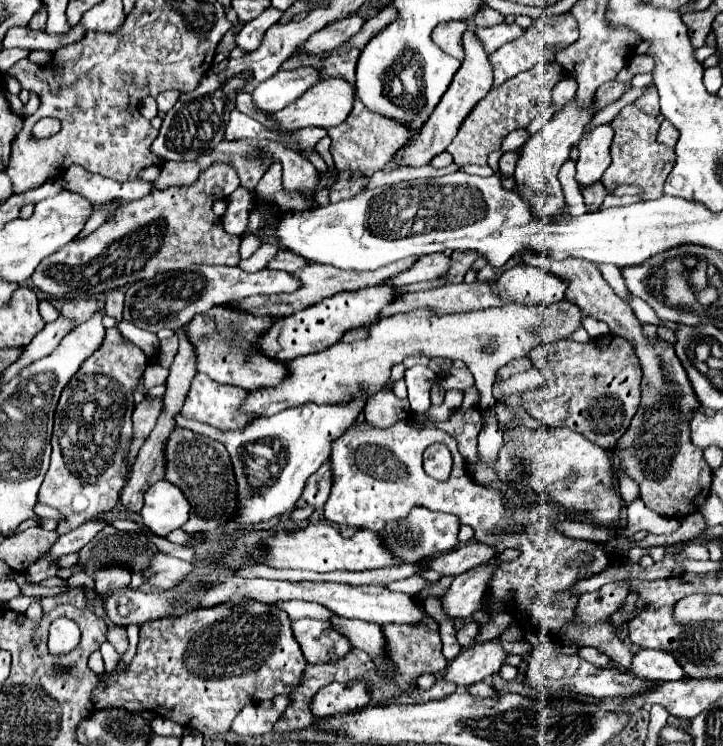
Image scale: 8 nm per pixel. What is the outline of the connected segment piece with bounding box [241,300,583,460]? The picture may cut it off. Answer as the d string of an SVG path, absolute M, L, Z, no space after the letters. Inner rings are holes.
M561 300L549 308L511 304L503 308L487 308L445 316L437 316L429 310L397 314L369 326L367 330L369 336L365 340L357 340L351 344L337 342L323 352L299 356L287 362L285 382L269 388L249 390L247 398L241 404L241 412L255 416L269 416L285 408L301 406L305 402L317 402L317 404L347 402L349 396L353 396L361 384L369 394L375 394L377 388L381 388L381 384L389 378L389 366L393 366L395 362L403 362L407 356L429 356L429 358L441 356L449 360L463 360L465 366L475 376L477 390L481 392L479 404L485 416L485 428L479 434L479 456L483 460L495 460L503 444L497 414L493 412L495 402L491 388L495 384L495 372L513 358L529 356L529 352L535 348L537 342L555 342L569 338L571 332L581 326L581 320L583 312L569 300ZM485 346L491 346L493 352L489 354L483 352Z

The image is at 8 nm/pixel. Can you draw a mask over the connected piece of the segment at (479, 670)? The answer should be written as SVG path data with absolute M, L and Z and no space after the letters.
M495 642L475 644L463 652L447 666L443 680L453 682L455 686L471 686L481 680L487 680L505 664L507 652Z

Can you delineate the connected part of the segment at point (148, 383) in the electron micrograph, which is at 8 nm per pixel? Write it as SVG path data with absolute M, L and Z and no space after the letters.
M155 364L155 366L147 366L145 374L143 374L143 394L145 398L149 398L149 388L157 386L157 384L165 384L167 380L167 368L163 368L161 364Z

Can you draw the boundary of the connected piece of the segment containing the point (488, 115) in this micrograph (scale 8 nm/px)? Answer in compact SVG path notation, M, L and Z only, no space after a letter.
M535 64L523 74L517 74L515 78L507 80L505 84L491 88L489 94L471 110L471 114L465 118L465 122L459 128L459 134L455 140L449 144L447 152L453 156L455 164L467 166L467 164L477 164L485 166L487 164L487 154L491 150L501 150L503 138L517 128L527 128L531 120L543 110L543 100L545 90L553 90L553 86L563 80L561 68L557 64Z

